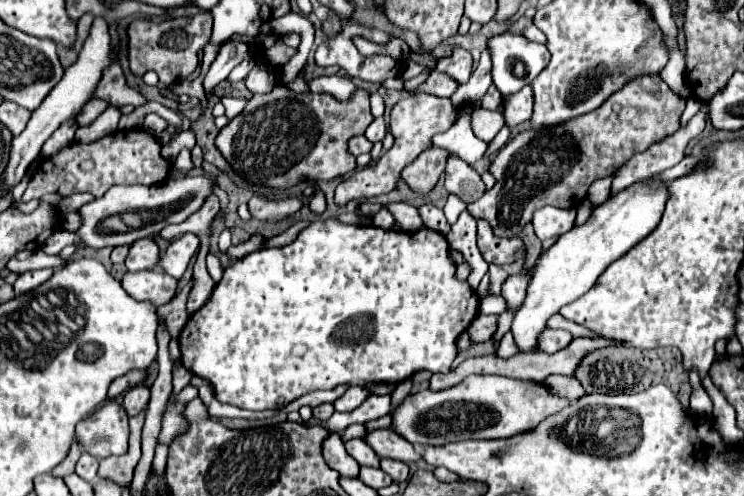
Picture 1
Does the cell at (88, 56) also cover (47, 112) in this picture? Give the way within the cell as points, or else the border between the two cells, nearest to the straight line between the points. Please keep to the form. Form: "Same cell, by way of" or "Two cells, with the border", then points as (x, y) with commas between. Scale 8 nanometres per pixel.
Same cell, by way of (69, 84)

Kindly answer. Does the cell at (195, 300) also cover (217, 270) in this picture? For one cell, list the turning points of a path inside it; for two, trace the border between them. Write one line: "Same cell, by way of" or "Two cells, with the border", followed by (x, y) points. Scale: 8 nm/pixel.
Two cells, with the border (210, 251), (206, 256), (205, 263), (210, 276), (214, 279), (214, 282), (216, 283)

